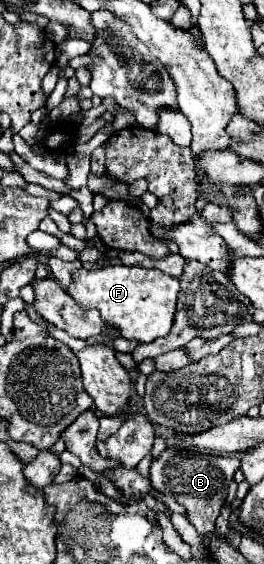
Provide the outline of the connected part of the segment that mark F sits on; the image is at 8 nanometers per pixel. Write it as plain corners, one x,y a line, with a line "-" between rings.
105,267
105,269
75,269
67,287
69,295
85,309
97,309
107,323
117,325
121,337
151,343
169,335
175,315
175,301
179,293
179,279
165,275
159,269
143,267

